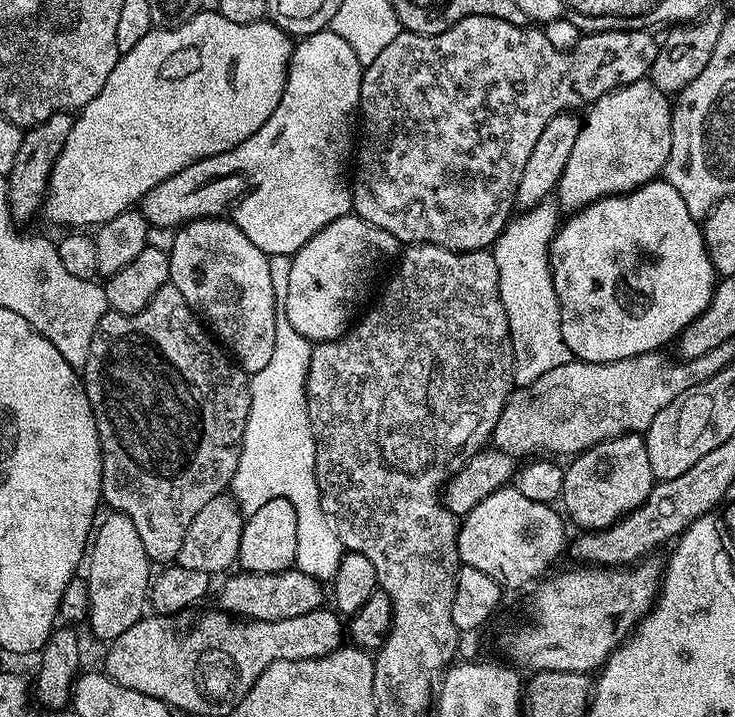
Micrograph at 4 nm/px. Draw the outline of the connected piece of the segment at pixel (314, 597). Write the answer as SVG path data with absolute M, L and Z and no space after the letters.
M295 566L284 572L240 570L237 573L237 576L229 575L229 580L220 588L220 604L224 607L221 609L233 617L278 622L282 618L298 618L298 614L310 614L325 607L325 585L312 577L312 574L302 574Z

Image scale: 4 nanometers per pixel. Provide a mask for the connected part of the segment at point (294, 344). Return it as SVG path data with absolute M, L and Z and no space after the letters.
M282 314L276 317L274 330L274 354L270 362L262 370L251 377L252 401L250 414L246 418L246 430L240 443L238 470L234 470L234 478L230 485L231 495L240 506L241 513L253 512L256 505L270 502L274 498L286 498L286 502L298 500L302 496L320 494L316 481L316 439L312 433L312 423L308 413L308 363L314 347L313 341L308 340Z

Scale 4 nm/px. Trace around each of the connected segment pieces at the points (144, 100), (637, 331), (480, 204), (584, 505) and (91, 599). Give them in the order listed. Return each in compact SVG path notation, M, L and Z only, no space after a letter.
M201 10L195 16L191 16L185 24L153 27L152 31L146 34L146 38L142 38L142 42L134 46L134 50L121 55L114 70L110 70L110 78L106 78L106 86L102 86L102 90L98 90L98 94L90 98L85 108L79 109L78 115L72 121L70 138L66 138L66 146L62 146L62 154L58 162L54 162L48 179L48 191L42 205L42 216L44 212L45 218L50 223L65 224L68 230L84 230L87 229L87 224L99 226L110 222L110 218L118 218L118 214L135 209L149 190L158 186L158 182L166 182L166 178L178 174L178 170L186 170L186 166L202 158L210 158L214 154L234 150L234 146L246 142L246 138L250 138L250 134L258 131L262 122L266 122L266 118L274 114L282 98L282 90L288 81L288 63L292 60L294 47L293 37L267 18L249 24L239 24L230 22L230 18L226 18L218 10L211 11Z
M663 178L651 180L648 184L643 184L641 188L624 193L623 196L603 196L593 204L573 211L569 216L572 217L568 221L565 219L556 230L556 236L552 240L550 259L552 281L554 290L558 294L558 306L562 314L562 338L575 359L605 364L663 349L665 347L663 344L668 344L671 340L673 343L679 337L681 330L690 326L690 322L694 322L694 318L698 318L698 314L702 314L702 310L710 306L710 298L718 283L718 273L708 257L701 225L692 217L690 210L686 210L686 202L682 202L682 194L678 194L678 190L674 190L674 186L670 186L667 180Z
M467 16L462 18L452 27L447 28L442 34L418 34L417 32L400 31L394 38L394 42L390 42L390 46L386 46L386 50L382 50L382 54L378 54L378 58L374 58L374 62L370 62L364 68L364 77L362 78L362 86L360 87L360 112L362 113L362 131L358 136L358 151L354 156L354 175L351 177L352 186L352 212L357 216L361 216L366 222L370 222L374 226L378 226L382 230L386 230L390 234L394 234L394 238L399 240L401 245L409 244L433 244L434 246L442 246L449 248L455 252L483 252L491 249L495 245L496 239L504 233L504 228L508 225L508 221L514 216L514 210L517 207L516 195L518 194L518 182L522 182L522 170L526 170L526 162L530 158L530 154L534 151L534 145L538 143L539 136L546 126L546 122L550 122L550 118L554 118L563 112L571 112L573 110L587 109L595 100L602 98L608 92L613 92L615 88L621 88L627 84L633 84L639 80L645 79L651 73L654 66L654 58L658 58L658 50L661 41L655 40L651 31L639 28L638 30L606 30L605 32L589 32L581 35L580 40L573 48L563 52L558 50L558 46L550 43L550 38L546 38L546 34L539 27L525 26L522 24L511 24L502 18L494 18L493 16Z
M639 432L598 442L593 448L573 455L570 463L564 468L560 494L567 519L571 523L573 520L580 530L599 530L615 524L646 502L654 483L646 442Z
M109 511L107 515L95 525L86 556L88 624L103 642L116 640L118 634L126 634L134 622L142 619L150 604L150 585L154 579L154 565L148 559L134 522L121 512Z

